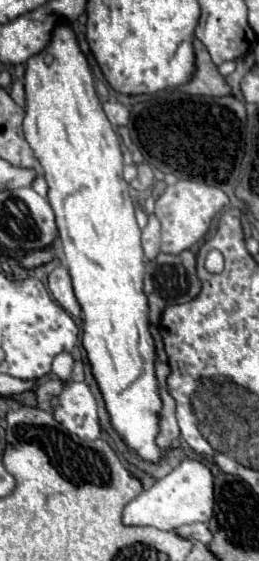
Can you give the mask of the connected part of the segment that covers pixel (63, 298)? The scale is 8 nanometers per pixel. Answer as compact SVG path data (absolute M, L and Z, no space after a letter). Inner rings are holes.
M58 265L50 275L48 275L48 289L54 295L54 299L58 301L58 305L62 305L70 315L80 317L82 309L74 297L74 289L72 289L72 279L68 273L68 267Z

